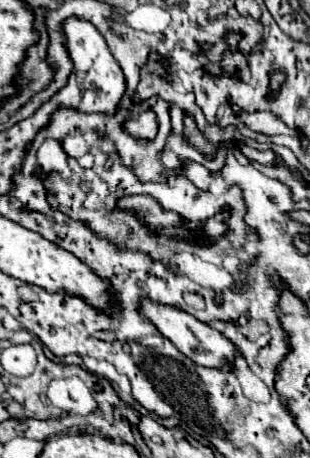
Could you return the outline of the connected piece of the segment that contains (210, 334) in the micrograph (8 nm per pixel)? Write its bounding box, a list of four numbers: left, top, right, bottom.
[141,298,241,368]

